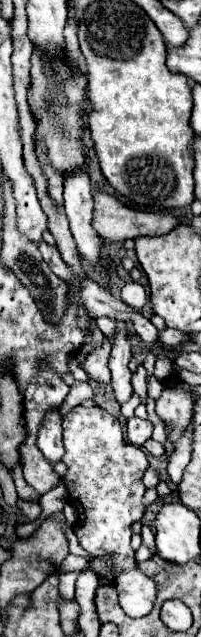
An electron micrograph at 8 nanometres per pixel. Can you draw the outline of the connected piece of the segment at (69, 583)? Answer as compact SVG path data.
M67 572L59 576L59 592L67 598L75 596L75 580L77 580L79 572Z

